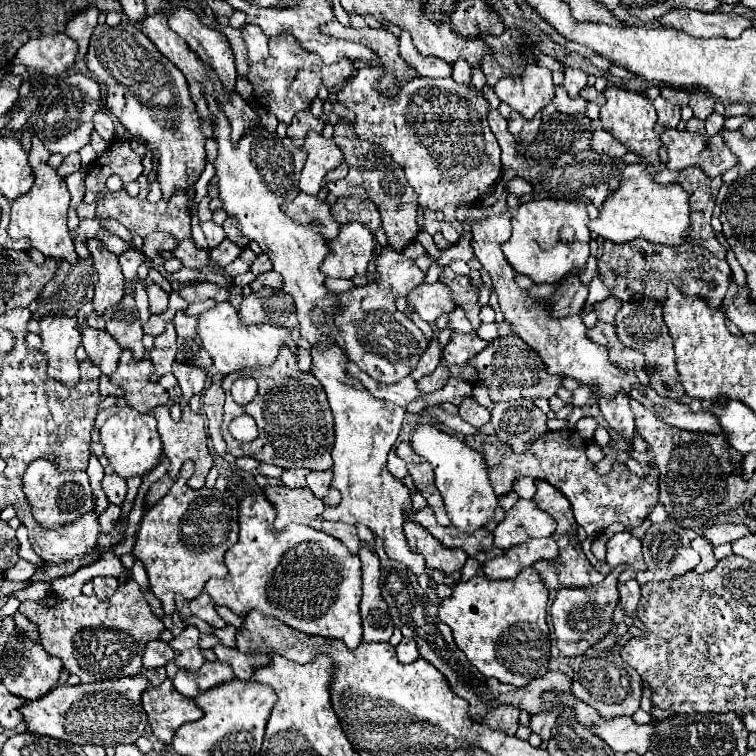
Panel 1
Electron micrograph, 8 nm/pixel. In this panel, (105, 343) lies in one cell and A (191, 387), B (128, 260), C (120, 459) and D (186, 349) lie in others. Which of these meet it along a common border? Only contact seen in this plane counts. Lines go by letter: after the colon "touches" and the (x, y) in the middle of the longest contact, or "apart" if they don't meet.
A: apart
B: apart
C: apart
D: apart

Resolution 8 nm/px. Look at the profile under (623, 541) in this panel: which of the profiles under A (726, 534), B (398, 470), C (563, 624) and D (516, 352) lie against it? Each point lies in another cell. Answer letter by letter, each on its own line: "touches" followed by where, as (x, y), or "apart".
A: apart
B: apart
C: touches (620, 564)
D: apart

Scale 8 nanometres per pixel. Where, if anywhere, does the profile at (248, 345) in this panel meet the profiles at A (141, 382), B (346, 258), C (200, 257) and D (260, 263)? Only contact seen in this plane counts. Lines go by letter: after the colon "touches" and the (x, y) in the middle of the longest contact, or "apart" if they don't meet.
A: apart
B: apart
C: apart
D: apart

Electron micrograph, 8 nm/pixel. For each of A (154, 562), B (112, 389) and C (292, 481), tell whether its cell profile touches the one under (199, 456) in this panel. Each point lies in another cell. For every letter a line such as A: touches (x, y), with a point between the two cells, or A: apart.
A: touches (193, 487)
B: apart
C: apart

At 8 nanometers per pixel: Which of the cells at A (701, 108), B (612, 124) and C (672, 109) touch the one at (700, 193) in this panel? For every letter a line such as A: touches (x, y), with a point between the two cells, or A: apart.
A: apart
B: apart
C: apart

